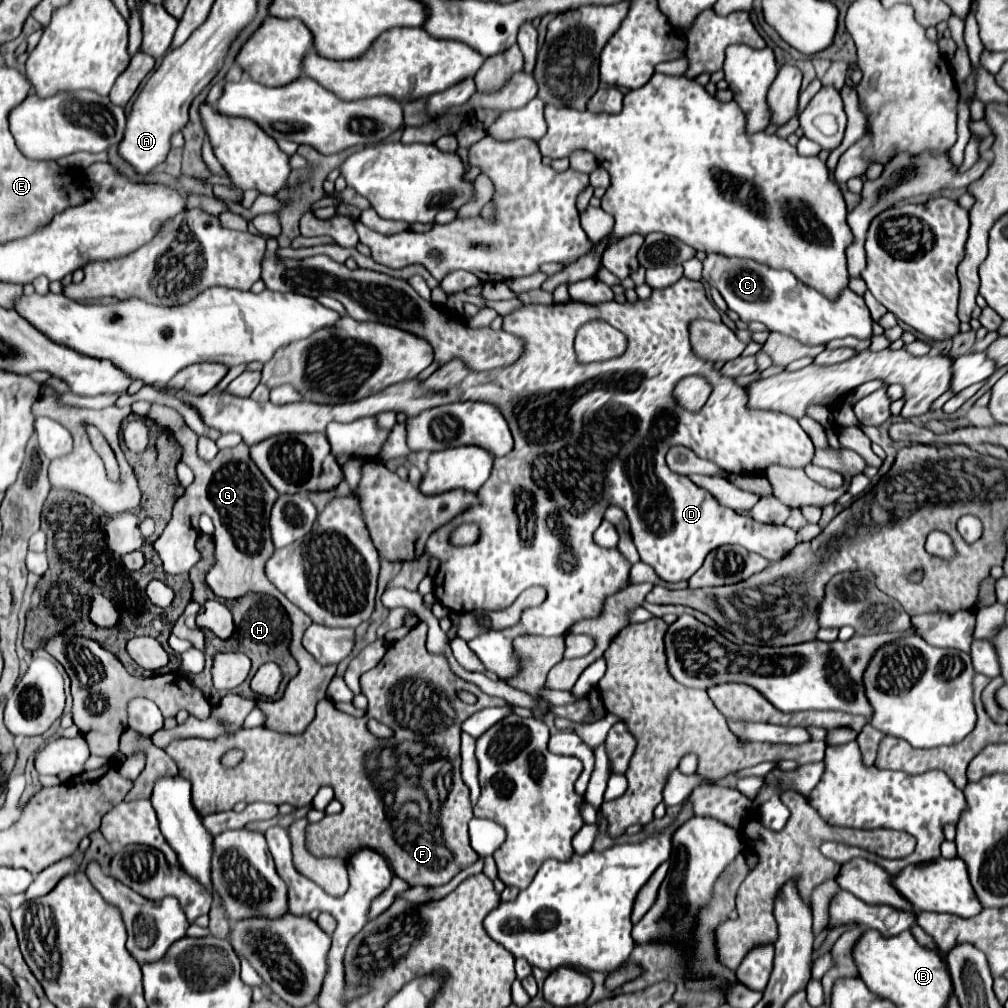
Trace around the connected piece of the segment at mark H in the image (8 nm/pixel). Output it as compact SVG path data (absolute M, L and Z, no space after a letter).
M248 594L246 596L246 604L230 604L228 602L228 608L230 608L230 612L234 616L234 636L230 636L228 640L220 640L220 638L214 638L214 636L206 638L206 650L208 650L206 668L200 674L190 676L190 682L196 688L200 688L210 702L214 702L214 686L212 686L212 680L210 680L212 658L214 658L214 654L224 652L224 650L236 650L236 652L244 652L246 656L250 656L250 660L252 660L252 674L254 674L254 670L258 666L262 666L266 662L276 662L282 668L282 672L284 672L284 680L282 680L282 686L280 686L280 690L284 692L286 684L300 670L296 660L294 660L294 656L290 654L290 640L292 640L290 626L292 624L290 624L290 618L288 618L286 610L282 608L282 604L276 598L264 596L264 594Z

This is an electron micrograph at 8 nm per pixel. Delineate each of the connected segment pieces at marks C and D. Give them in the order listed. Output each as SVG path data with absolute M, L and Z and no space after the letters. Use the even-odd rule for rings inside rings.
M708 254L704 258L702 278L716 288L726 300L728 308L740 316L742 322L762 322L770 330L792 336L804 344L828 344L834 338L870 338L872 318L864 298L844 288L836 300L826 298L818 290L800 282L792 272L776 270L746 258L728 258L722 254Z
M680 278L676 284L652 290L648 300L636 302L602 302L602 304L584 304L584 302L566 302L566 304L526 304L524 308L504 316L504 330L516 332L528 340L528 352L524 360L512 368L494 368L488 372L472 372L452 360L444 368L438 368L430 380L420 384L418 380L408 380L402 384L388 386L372 396L366 396L356 402L344 404L316 404L316 402L294 402L276 406L272 402L254 402L252 398L234 398L228 392L204 394L200 398L188 396L186 392L174 392L172 396L192 404L208 428L220 432L238 432L248 446L258 444L270 436L284 432L326 432L330 422L354 422L358 418L376 416L380 412L404 412L410 418L418 416L428 408L442 404L480 400L500 406L504 412L516 446L504 458L496 458L490 480L478 492L478 504L466 508L462 514L452 518L448 524L440 526L430 534L426 542L426 552L440 560L440 570L434 576L434 596L450 612L468 612L468 610L504 610L508 608L522 590L528 586L542 586L546 590L546 600L536 608L526 608L520 622L502 631L490 630L468 642L470 650L482 660L486 670L498 674L500 680L512 678L520 672L520 660L514 652L513 640L522 634L534 636L562 636L570 624L592 618L600 612L602 602L608 594L618 592L628 586L630 564L620 556L616 548L598 548L592 540L594 530L600 526L604 510L610 504L618 504L630 518L630 530L634 544L640 552L640 560L650 564L656 574L666 582L688 580L704 562L708 552L724 544L740 544L750 552L762 554L770 562L780 560L780 556L798 544L796 532L786 526L770 526L752 522L734 510L720 506L710 492L694 486L690 478L670 474L670 468L664 464L664 456L672 446L688 446L698 458L716 462L728 472L734 474L752 474L754 470L766 470L770 464L782 466L806 466L814 456L814 444L810 436L802 430L796 418L774 412L774 410L756 410L748 406L748 392L744 386L738 386L732 378L720 374L714 368L714 362L702 360L694 354L690 346L688 326L696 318L706 318L720 322L720 312L704 296L704 286L688 278ZM592 320L604 320L626 334L628 350L616 360L604 360L596 364L580 364L574 352L574 338L582 324ZM686 376L704 376L712 384L712 394L708 402L698 412L690 412L678 406L674 398L676 384ZM462 522L478 522L482 536L476 544L454 548L448 544L450 532Z

